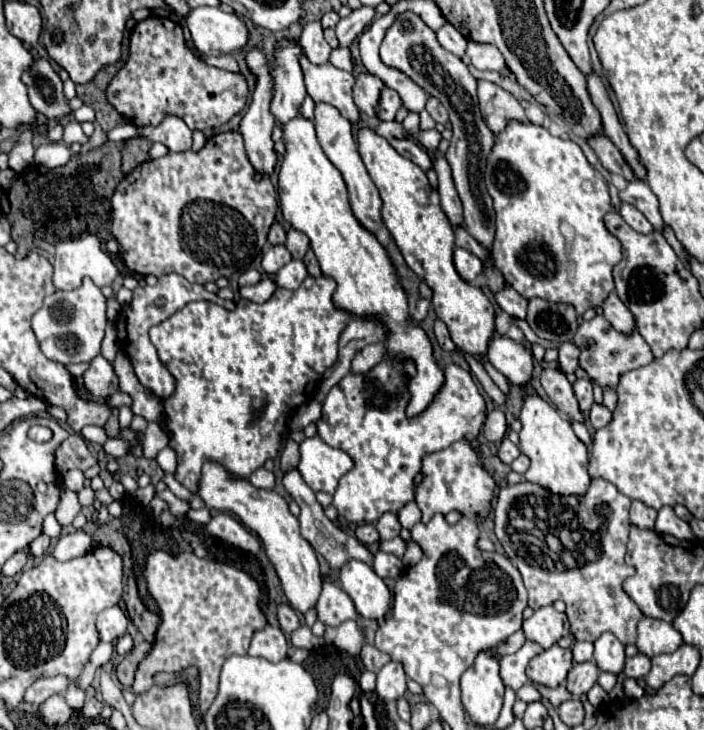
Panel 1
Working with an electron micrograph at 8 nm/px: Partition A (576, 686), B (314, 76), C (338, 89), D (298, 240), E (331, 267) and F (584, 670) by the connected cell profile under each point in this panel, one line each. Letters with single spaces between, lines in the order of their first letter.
A F
B C
D
E

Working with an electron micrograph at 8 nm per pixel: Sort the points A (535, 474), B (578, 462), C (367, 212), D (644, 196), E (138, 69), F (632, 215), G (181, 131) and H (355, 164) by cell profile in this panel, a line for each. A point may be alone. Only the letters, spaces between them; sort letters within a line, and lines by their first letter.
A B
C H
D
E
F
G

